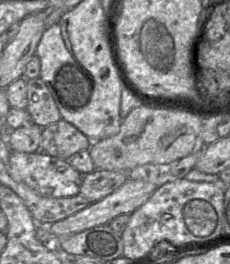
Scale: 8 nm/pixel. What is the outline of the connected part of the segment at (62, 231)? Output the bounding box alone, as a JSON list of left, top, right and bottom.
[50,179,156,237]

